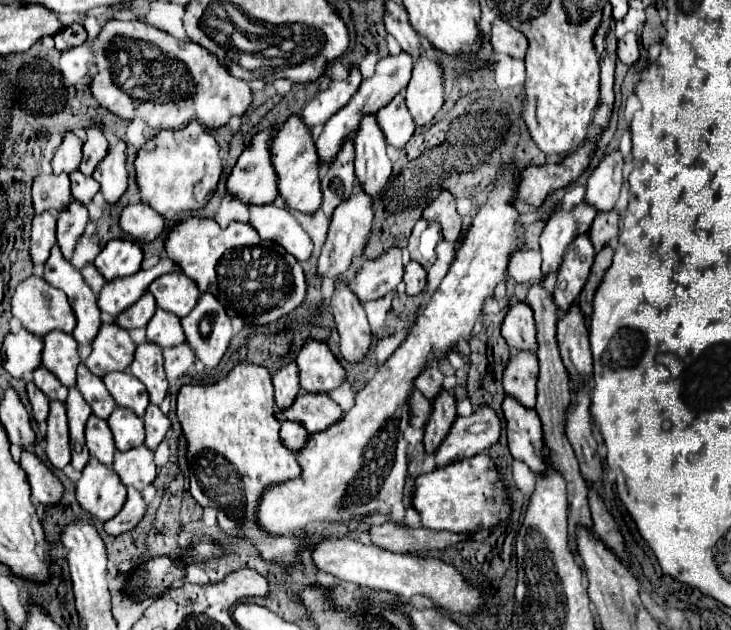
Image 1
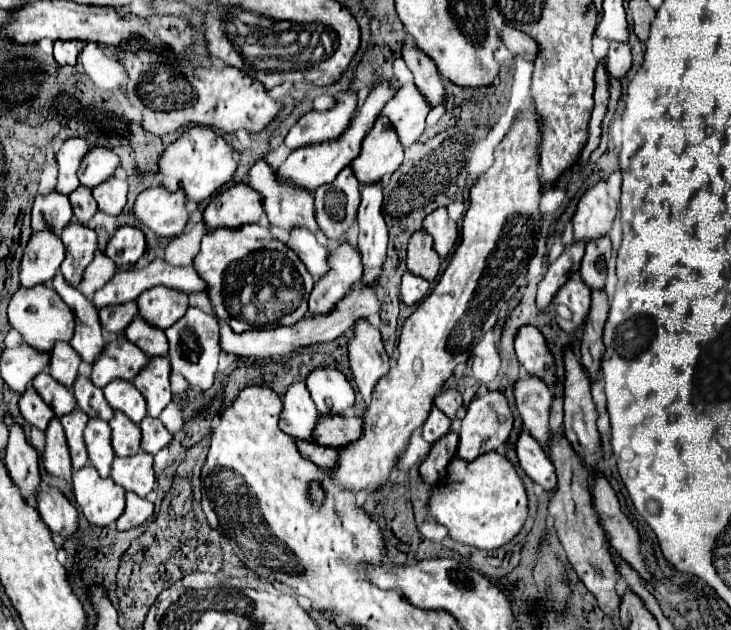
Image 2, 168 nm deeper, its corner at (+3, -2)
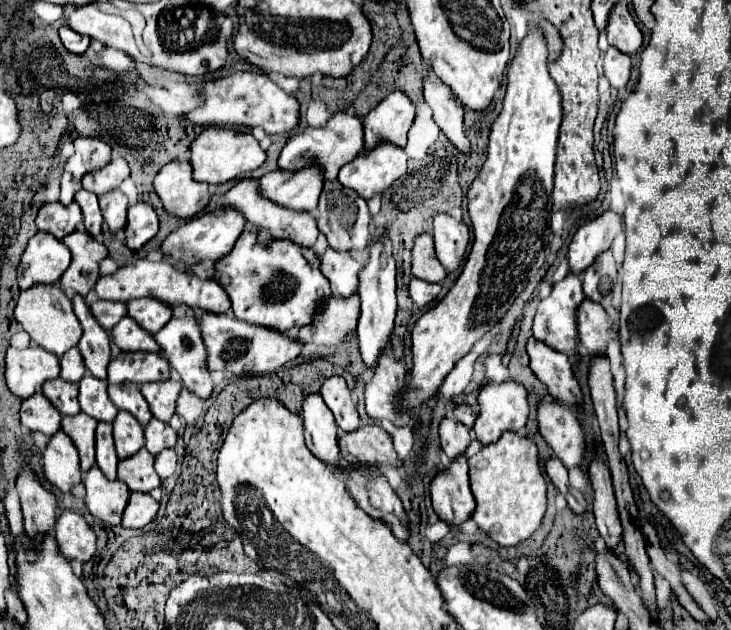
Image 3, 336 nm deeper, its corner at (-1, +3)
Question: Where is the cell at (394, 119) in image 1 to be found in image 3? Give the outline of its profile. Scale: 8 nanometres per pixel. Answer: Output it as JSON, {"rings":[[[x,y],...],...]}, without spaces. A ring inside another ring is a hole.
{"rings":[[[381,141],[377,149],[369,149],[369,153],[361,151],[353,161],[345,163],[339,169],[337,179],[341,185],[355,189],[363,199],[369,199],[375,193],[385,191],[405,171],[407,153],[397,145]]]}

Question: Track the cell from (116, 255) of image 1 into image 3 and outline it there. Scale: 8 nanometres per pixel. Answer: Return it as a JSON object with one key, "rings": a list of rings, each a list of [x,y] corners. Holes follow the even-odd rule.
{"rings":[[[137,203],[129,207],[127,225],[125,225],[125,241],[131,251],[141,249],[149,239],[153,239],[157,235],[157,229],[159,229],[159,221],[151,205]]]}

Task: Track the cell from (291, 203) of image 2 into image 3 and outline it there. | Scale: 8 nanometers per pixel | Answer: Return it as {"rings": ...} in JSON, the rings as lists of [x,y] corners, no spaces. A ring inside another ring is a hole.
{"rings":[[[249,177],[239,179],[237,185],[227,191],[225,205],[239,209],[247,217],[253,229],[269,229],[273,239],[289,239],[303,247],[313,247],[313,243],[317,241],[319,229],[315,225],[315,217],[311,213],[297,213],[291,209],[281,209],[281,205],[273,205],[273,201],[265,201],[265,197],[257,193],[257,179],[249,179]]]}

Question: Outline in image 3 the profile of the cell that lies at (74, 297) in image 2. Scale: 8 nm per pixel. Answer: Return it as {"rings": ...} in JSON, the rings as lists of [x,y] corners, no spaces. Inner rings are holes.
{"rings":[[[73,295],[73,309],[75,315],[83,327],[83,337],[79,339],[79,351],[83,355],[85,367],[99,379],[107,377],[107,363],[111,361],[111,349],[109,349],[109,335],[101,325],[97,325],[97,319],[89,313],[89,305],[83,297]]]}

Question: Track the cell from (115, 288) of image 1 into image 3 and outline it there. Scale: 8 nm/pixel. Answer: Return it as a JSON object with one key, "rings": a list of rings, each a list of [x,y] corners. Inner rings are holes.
{"rings":[[[139,259],[135,263],[123,265],[117,273],[99,277],[99,281],[95,285],[95,293],[99,295],[99,299],[107,299],[107,301],[131,301],[131,299],[151,295],[151,297],[167,303],[167,305],[173,305],[173,307],[185,303],[187,307],[193,307],[193,309],[201,307],[201,309],[213,311],[213,313],[225,313],[231,307],[227,293],[223,291],[223,287],[215,279],[199,279],[193,273],[177,271],[167,261],[153,263],[153,261]]]}

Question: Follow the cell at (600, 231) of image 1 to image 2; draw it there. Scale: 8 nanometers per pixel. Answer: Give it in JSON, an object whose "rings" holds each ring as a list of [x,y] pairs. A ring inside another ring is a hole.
{"rings":[[[609,236],[587,244],[585,256],[581,262],[581,278],[583,278],[587,288],[591,288],[591,290],[603,290],[605,288],[609,258],[611,258]]]}

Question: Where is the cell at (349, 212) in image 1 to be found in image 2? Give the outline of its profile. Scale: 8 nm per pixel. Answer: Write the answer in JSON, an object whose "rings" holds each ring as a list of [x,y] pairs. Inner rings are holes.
{"rings":[[[349,242],[337,246],[335,254],[329,258],[329,274],[321,278],[313,294],[309,296],[309,314],[325,316],[331,314],[339,300],[343,300],[353,286],[361,280],[361,258],[357,258],[357,248]]]}

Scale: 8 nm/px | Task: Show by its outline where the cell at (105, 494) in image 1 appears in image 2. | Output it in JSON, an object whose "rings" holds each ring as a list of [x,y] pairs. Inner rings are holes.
{"rings":[[[91,464],[73,474],[75,500],[95,526],[109,526],[125,510],[125,490],[111,478],[101,478]]]}

